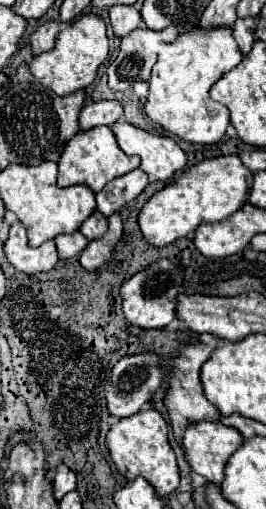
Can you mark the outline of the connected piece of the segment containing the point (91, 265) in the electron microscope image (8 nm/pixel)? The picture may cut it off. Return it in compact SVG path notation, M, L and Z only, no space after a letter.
M113 214L109 218L109 230L103 238L99 240L93 240L87 244L87 248L83 250L79 262L85 270L89 272L95 272L97 268L101 268L103 264L109 262L111 258L111 252L115 250L117 242L123 238L123 222L121 222L121 216L119 214Z

